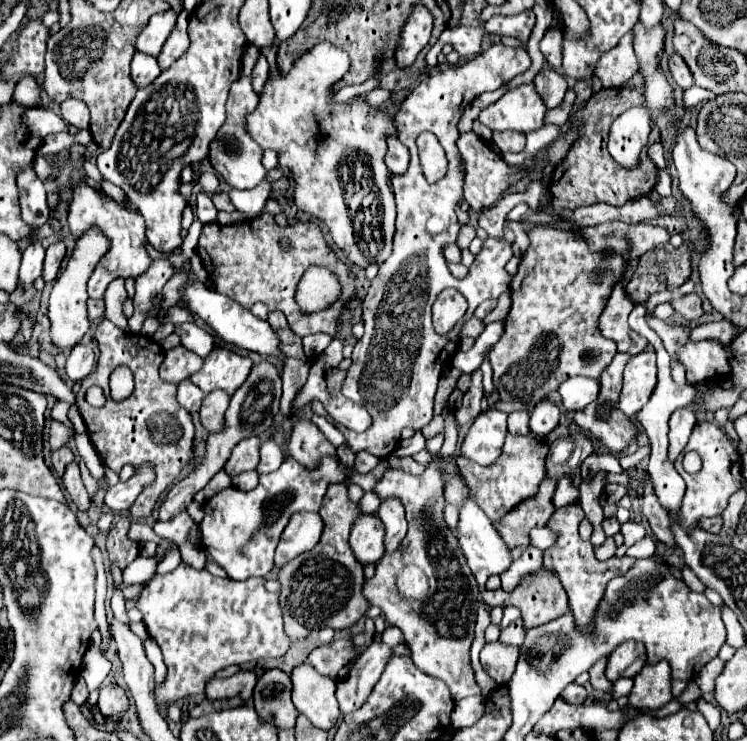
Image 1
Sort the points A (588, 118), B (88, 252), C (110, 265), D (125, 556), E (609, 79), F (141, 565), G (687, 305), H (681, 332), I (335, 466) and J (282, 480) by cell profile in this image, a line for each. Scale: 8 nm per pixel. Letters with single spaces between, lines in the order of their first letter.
A
B
C
D
E
F
G
H
I J

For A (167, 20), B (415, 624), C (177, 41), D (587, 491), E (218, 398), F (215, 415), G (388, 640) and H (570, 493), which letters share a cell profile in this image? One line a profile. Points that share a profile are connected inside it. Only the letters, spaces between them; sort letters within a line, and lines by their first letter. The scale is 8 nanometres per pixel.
A
B
C
D
E F
G
H

